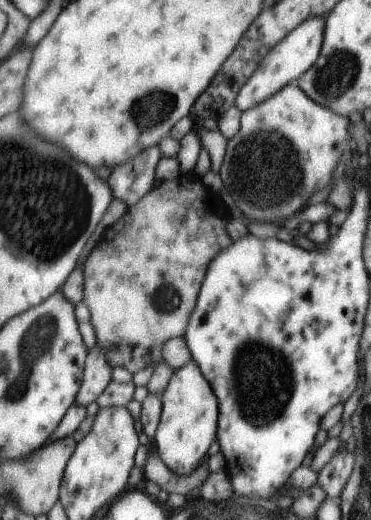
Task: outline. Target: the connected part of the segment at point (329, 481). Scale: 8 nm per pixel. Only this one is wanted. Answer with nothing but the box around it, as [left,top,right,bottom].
[318,448,355,498]

